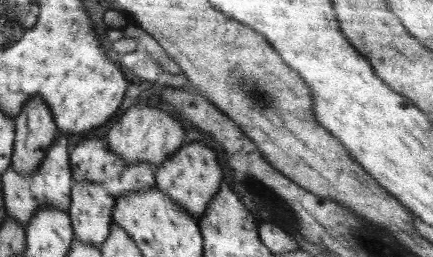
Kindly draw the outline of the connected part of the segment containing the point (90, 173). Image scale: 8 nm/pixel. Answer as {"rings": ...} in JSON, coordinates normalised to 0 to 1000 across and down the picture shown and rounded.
{"rings":[[[206,533],[182,553],[164,603],[164,654],[173,708],[233,712],[266,778],[273,763],[339,743],[363,724],[358,654],[344,634],[296,634],[275,615],[252,576],[247,545],[231,533]]]}

